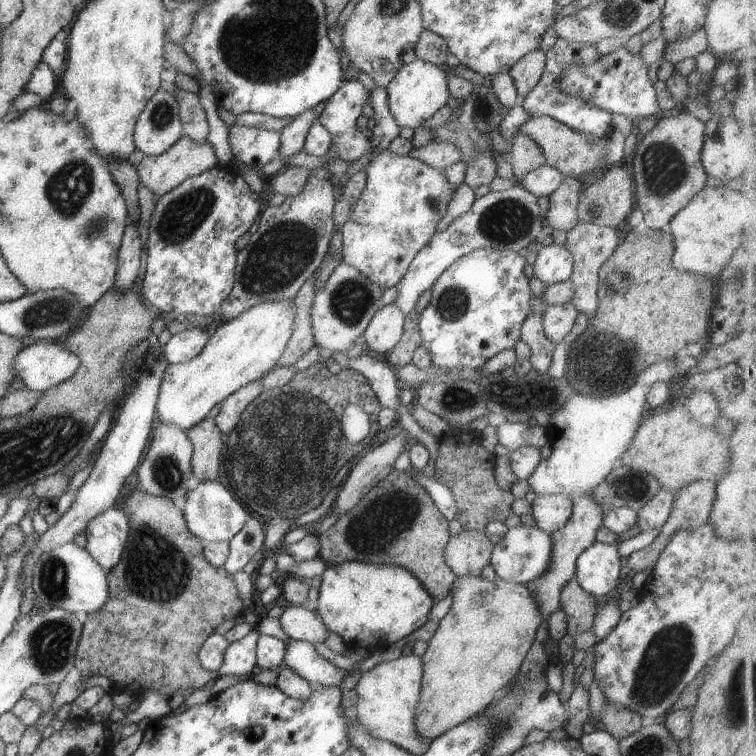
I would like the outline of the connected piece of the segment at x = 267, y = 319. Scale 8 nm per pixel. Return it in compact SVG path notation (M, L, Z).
M293 300L257 304L239 316L217 321L205 346L191 360L168 363L158 386L155 424L173 424L185 431L201 422L209 410L238 388L262 378L276 366L295 324Z

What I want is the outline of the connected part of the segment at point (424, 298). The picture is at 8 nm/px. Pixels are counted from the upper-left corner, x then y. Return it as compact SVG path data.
M429 289L419 295L417 302L415 302L415 308L411 310L411 314L405 316L404 326L399 340L395 343L395 346L384 355L384 359L394 370L411 363L413 352L415 352L417 346L421 344L418 318L422 309L428 304L430 297L431 291Z

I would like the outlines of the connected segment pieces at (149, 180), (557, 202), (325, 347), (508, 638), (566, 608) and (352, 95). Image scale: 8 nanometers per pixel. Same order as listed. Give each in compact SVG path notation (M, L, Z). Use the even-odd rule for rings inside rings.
M182 135L173 146L167 148L163 154L157 156L143 156L142 160L136 166L138 180L143 188L147 188L149 192L153 192L155 196L161 196L165 192L169 192L178 184L181 184L185 178L195 176L204 170L209 170L217 163L215 152L212 146L203 140L203 142L193 142L187 136Z
M564 177L563 182L561 182L561 184L559 184L559 186L557 186L557 188L548 196L549 208L547 213L543 216L547 219L545 224L549 225L553 231L563 230L563 232L566 232L571 230L578 223L578 198L583 185L581 179Z
M340 261L319 290L315 290L310 310L311 332L316 347L325 353L343 352L359 339L370 318L382 306L382 291L353 266Z
M458 577L450 589L451 605L447 613L438 622L430 639L426 640L427 648L421 656L422 674L419 686L419 700L415 704L415 730L421 738L433 740L459 722L481 714L494 700L497 690L507 687L511 678L516 676L519 665L535 632L543 620L537 600L529 594L523 584L505 582L495 577L486 580L481 577Z
M570 579L562 586L558 608L561 608L565 614L566 634L572 639L591 630L596 599L591 594L587 594L574 579Z
M350 80L343 82L335 92L327 98L322 109L319 109L318 121L321 126L329 132L331 136L331 144L327 150L327 156L340 158L345 162L353 162L359 160L361 156L369 152L369 139L372 135L372 130L364 128L358 130L356 126L357 118L361 116L361 108L367 102L370 96L370 91L367 87L361 84L358 80Z

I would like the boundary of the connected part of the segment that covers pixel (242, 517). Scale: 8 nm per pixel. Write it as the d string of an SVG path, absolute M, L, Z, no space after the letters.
M217 479L197 482L191 490L187 490L179 505L189 534L204 543L228 542L245 526L250 517L248 510L239 504Z

